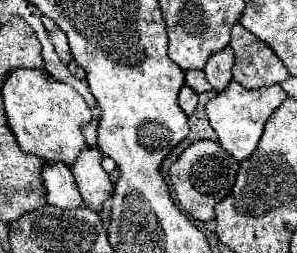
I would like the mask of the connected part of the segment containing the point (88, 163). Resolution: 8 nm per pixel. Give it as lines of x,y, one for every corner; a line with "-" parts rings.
86,148
80,152
72,166
76,186
88,208
100,212
104,202
112,196
112,180
100,166
102,154
98,148

